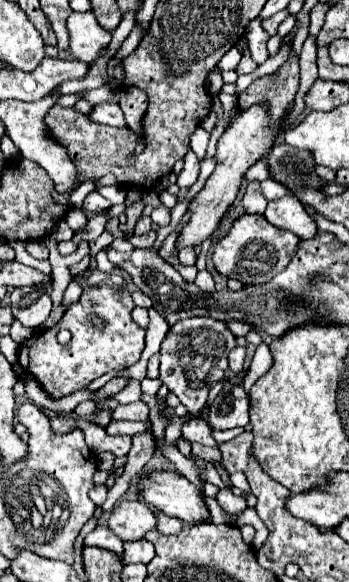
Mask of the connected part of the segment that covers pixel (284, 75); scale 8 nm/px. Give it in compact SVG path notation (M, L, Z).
M292 50L288 60L280 66L278 76L264 76L254 80L238 98L238 108L246 110L256 102L268 102L270 114L280 118L292 104L298 92L298 54Z

